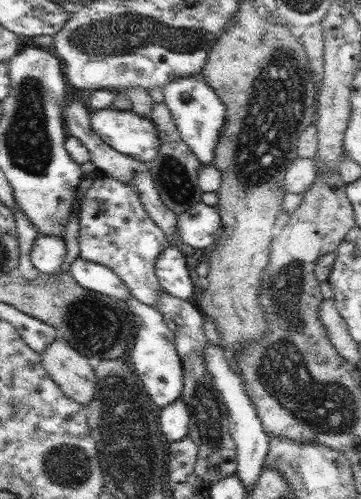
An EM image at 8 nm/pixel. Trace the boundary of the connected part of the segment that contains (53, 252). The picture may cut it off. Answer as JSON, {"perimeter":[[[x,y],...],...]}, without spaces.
{"perimeter":[[[37,234],[30,254],[31,263],[41,274],[53,274],[59,271],[66,252],[63,237]]]}

